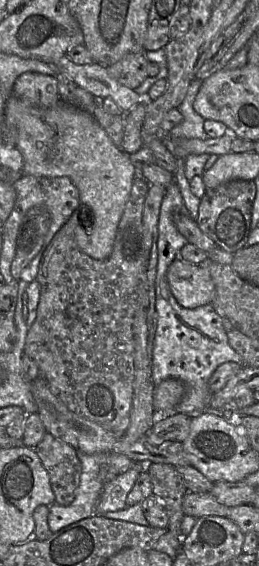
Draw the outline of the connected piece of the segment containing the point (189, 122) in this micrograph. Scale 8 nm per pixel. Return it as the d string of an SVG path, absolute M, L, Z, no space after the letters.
M196 78L191 82L187 94L179 106L183 120L169 132L170 138L173 140L182 138L198 138L205 140L208 138L204 130L205 119L194 109L195 97L202 83L203 80Z

